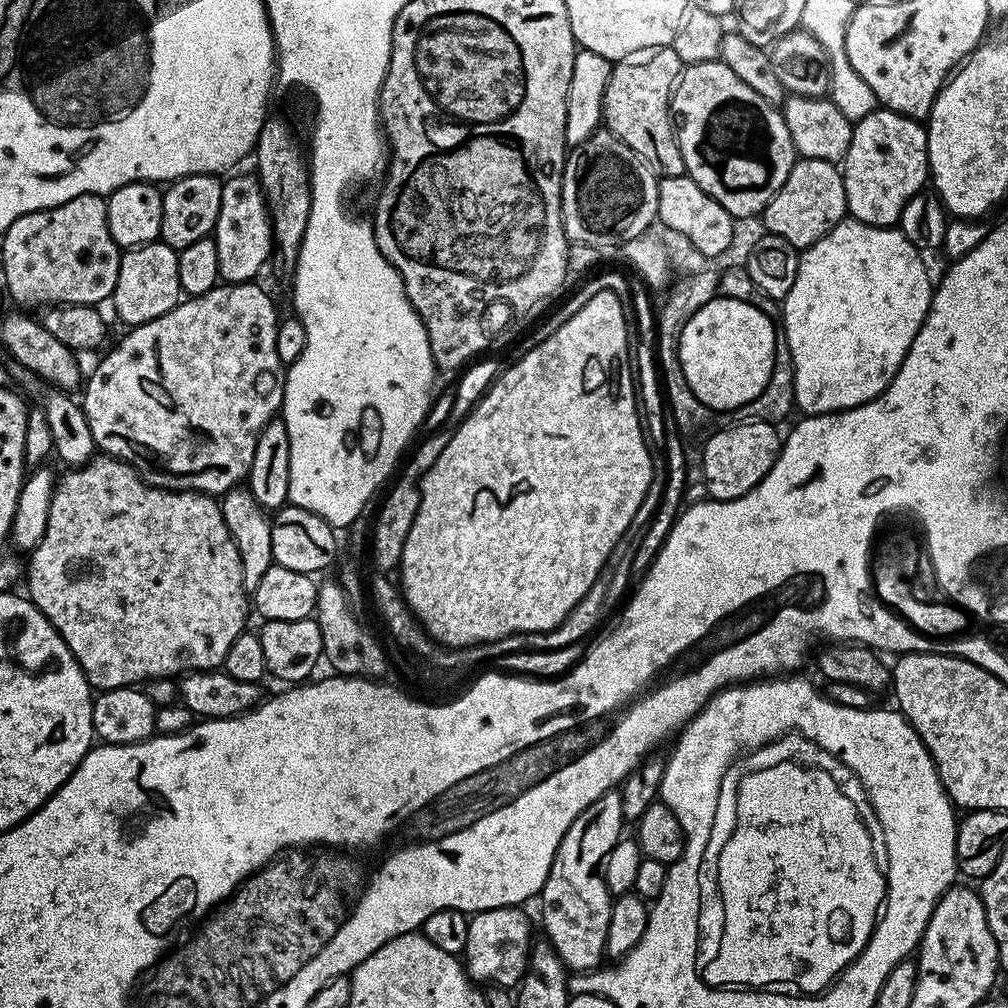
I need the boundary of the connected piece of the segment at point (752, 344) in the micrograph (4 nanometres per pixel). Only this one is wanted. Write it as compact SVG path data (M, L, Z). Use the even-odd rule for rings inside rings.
M720 294L706 302L681 334L678 360L688 390L717 414L731 413L758 398L776 365L778 328L772 321L771 315L750 301Z

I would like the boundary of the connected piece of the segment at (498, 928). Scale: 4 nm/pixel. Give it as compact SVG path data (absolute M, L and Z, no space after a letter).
M520 906L482 910L469 919L462 963L477 985L496 984L512 990L523 980L528 970L528 954L534 943L532 924L524 910Z

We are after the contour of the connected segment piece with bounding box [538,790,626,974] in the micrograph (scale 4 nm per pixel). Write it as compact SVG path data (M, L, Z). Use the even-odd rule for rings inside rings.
M613 790L602 793L566 830L558 850L554 854L554 862L550 866L550 874L542 886L538 903L540 903L540 916L544 919L544 932L547 943L559 954L565 969L575 972L591 973L601 967L600 959L605 959L606 953L606 926L610 926L610 910L612 909L613 895L609 892L602 875L602 865L614 846L622 839L620 831L626 827L626 821L622 814L622 798L619 791Z

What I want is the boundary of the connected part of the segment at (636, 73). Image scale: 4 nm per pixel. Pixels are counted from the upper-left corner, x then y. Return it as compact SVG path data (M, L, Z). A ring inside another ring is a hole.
M671 46L657 48L651 53L649 60L637 59L635 62L620 62L613 67L606 94L604 95L604 119L607 131L613 132L638 158L642 158L656 173L657 177L685 175L682 162L682 150L676 141L676 128L674 127L674 113L672 110L672 90L680 81L682 63L678 54Z

